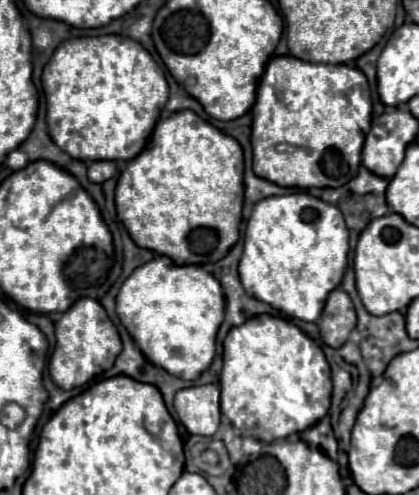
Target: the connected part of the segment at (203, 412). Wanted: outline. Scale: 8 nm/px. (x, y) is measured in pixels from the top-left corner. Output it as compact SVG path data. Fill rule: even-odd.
M216 385L180 389L174 397L174 409L188 433L210 437L220 425L220 389Z

